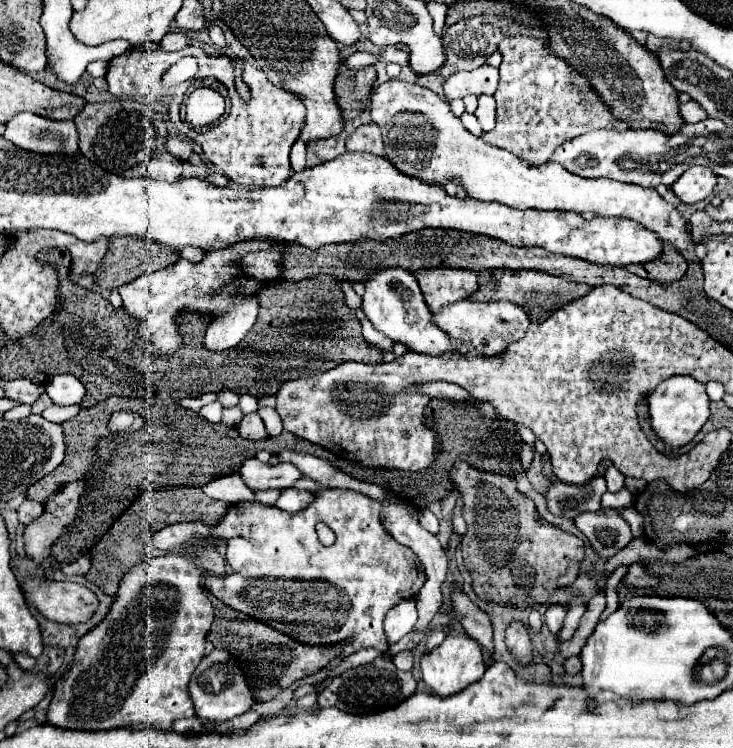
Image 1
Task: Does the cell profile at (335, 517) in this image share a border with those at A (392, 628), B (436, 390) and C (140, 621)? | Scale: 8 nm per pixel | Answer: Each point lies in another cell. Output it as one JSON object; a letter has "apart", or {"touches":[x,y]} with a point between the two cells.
{"A":{"touches":[386,614]},"B":"apart","C":{"touches":[213,574]}}

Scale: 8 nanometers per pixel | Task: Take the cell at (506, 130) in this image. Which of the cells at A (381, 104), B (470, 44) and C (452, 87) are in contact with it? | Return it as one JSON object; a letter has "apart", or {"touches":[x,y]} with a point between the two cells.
{"A":{"touches":[512,153]},"B":{"touches":[513,35]},"C":{"touches":[498,80]}}

